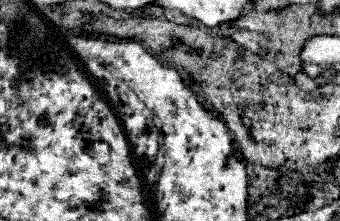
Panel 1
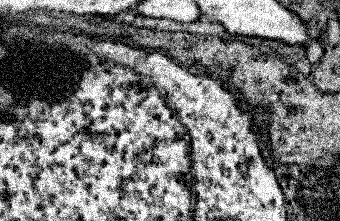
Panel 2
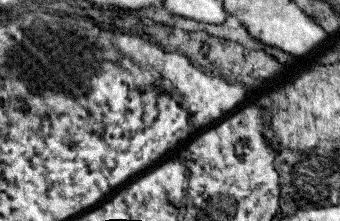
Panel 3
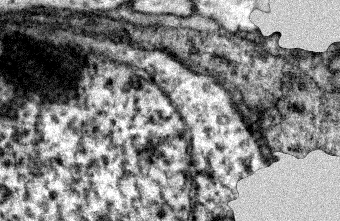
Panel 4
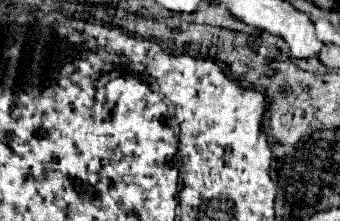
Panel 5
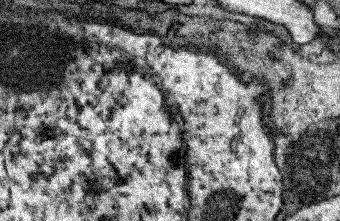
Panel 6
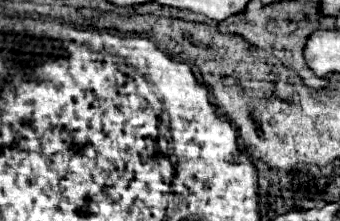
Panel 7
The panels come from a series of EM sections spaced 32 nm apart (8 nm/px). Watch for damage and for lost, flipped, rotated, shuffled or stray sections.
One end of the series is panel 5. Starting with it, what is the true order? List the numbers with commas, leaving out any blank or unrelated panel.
5, 6, 3, 2, 4, 1, 7

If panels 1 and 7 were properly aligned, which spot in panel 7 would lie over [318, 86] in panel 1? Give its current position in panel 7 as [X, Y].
[325, 83]

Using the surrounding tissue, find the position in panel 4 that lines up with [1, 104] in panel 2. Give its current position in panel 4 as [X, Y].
[2, 102]

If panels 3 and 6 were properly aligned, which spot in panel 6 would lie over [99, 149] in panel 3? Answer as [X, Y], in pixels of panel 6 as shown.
[75, 133]

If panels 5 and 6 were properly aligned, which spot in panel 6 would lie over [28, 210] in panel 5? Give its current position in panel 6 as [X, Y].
[38, 211]

